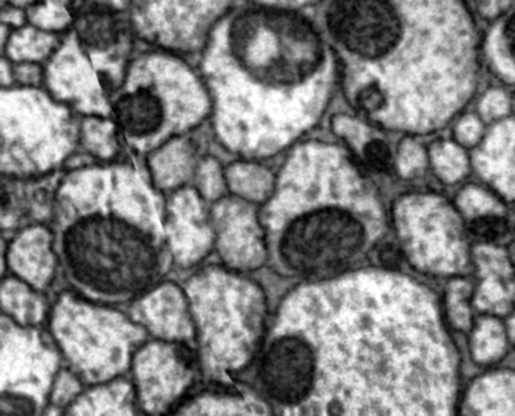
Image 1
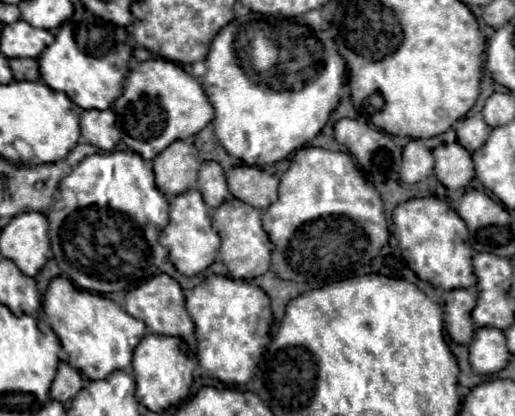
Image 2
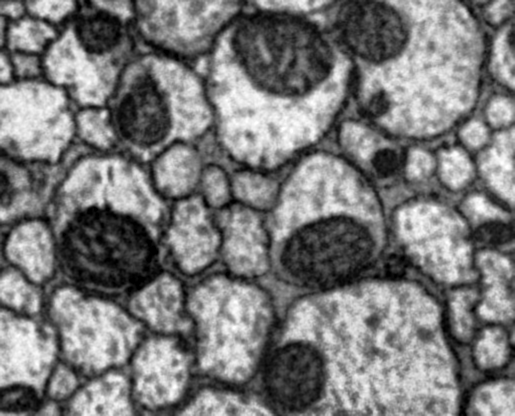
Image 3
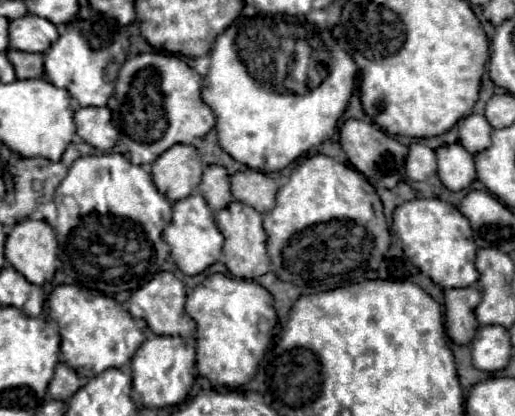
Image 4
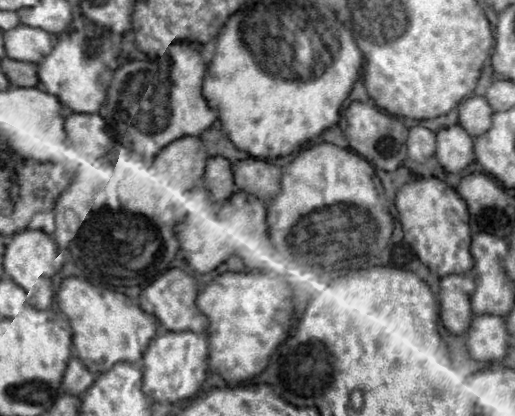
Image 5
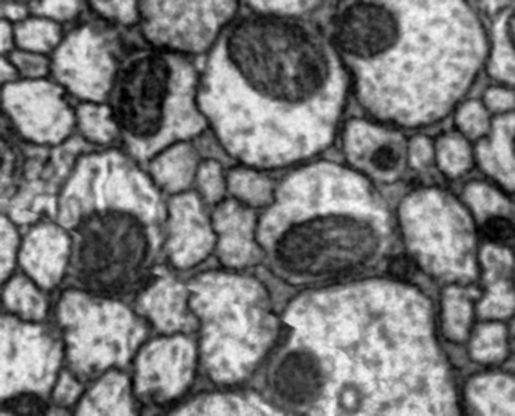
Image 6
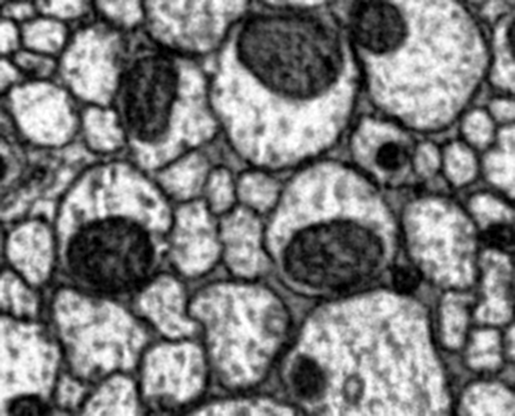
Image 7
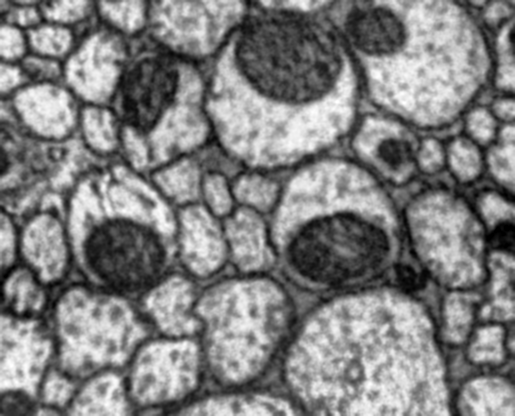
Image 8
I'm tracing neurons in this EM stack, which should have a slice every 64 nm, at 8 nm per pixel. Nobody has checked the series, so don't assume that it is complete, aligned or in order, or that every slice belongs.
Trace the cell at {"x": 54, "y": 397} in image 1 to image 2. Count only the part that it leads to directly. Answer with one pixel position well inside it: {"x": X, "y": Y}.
{"x": 69, "y": 383}

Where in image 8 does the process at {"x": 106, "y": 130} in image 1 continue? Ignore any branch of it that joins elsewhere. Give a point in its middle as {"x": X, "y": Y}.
{"x": 101, "y": 130}

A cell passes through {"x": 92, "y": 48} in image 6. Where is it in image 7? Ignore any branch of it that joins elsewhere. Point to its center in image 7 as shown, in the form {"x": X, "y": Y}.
{"x": 91, "y": 69}

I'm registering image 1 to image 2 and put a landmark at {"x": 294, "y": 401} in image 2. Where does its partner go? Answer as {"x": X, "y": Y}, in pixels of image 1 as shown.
{"x": 291, "y": 392}

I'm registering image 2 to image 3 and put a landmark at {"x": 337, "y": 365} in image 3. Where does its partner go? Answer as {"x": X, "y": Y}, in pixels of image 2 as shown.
{"x": 334, "y": 367}

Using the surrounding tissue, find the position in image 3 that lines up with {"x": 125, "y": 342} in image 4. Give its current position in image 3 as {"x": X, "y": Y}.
{"x": 125, "y": 342}

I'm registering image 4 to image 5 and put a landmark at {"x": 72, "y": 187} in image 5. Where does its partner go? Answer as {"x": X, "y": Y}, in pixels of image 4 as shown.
{"x": 71, "y": 177}

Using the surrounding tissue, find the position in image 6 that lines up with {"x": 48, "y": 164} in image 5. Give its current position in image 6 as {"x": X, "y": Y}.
{"x": 47, "y": 149}

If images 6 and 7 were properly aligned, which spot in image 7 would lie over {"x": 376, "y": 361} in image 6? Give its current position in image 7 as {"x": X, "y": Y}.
{"x": 385, "y": 367}

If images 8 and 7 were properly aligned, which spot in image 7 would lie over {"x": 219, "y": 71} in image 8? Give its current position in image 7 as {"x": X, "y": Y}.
{"x": 221, "y": 66}

